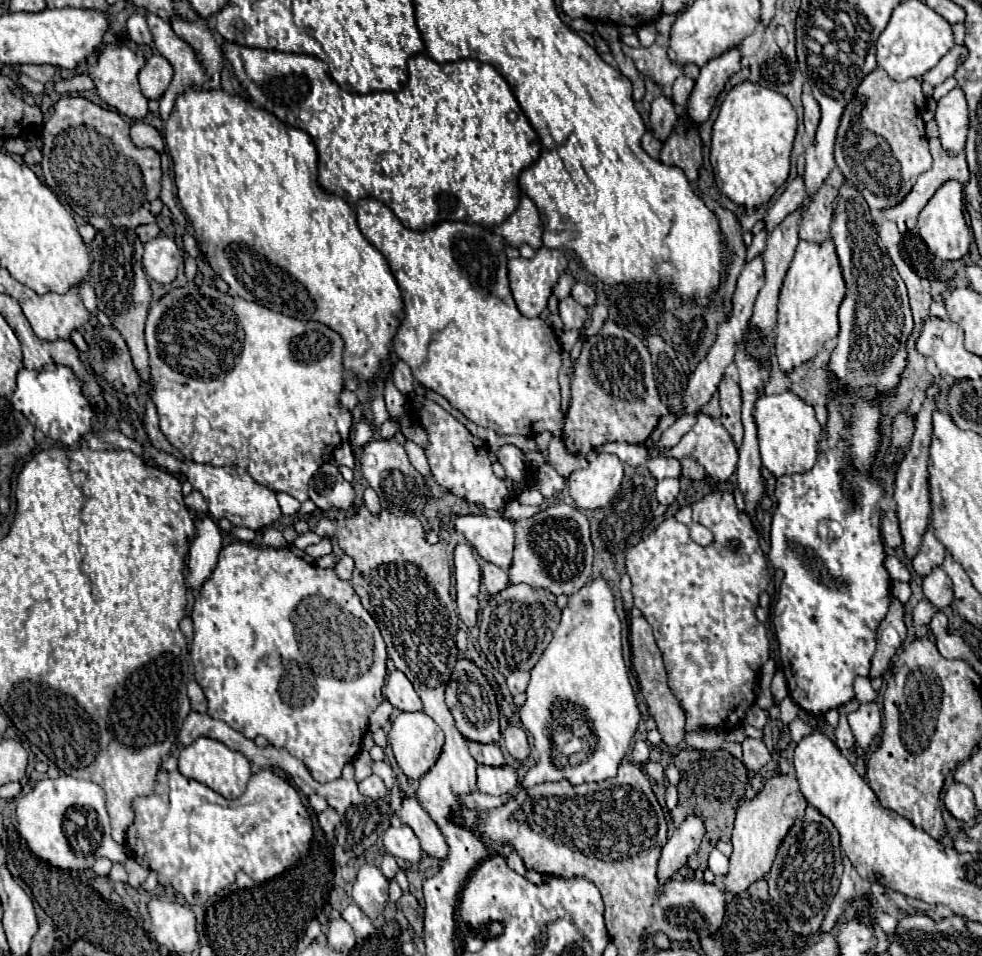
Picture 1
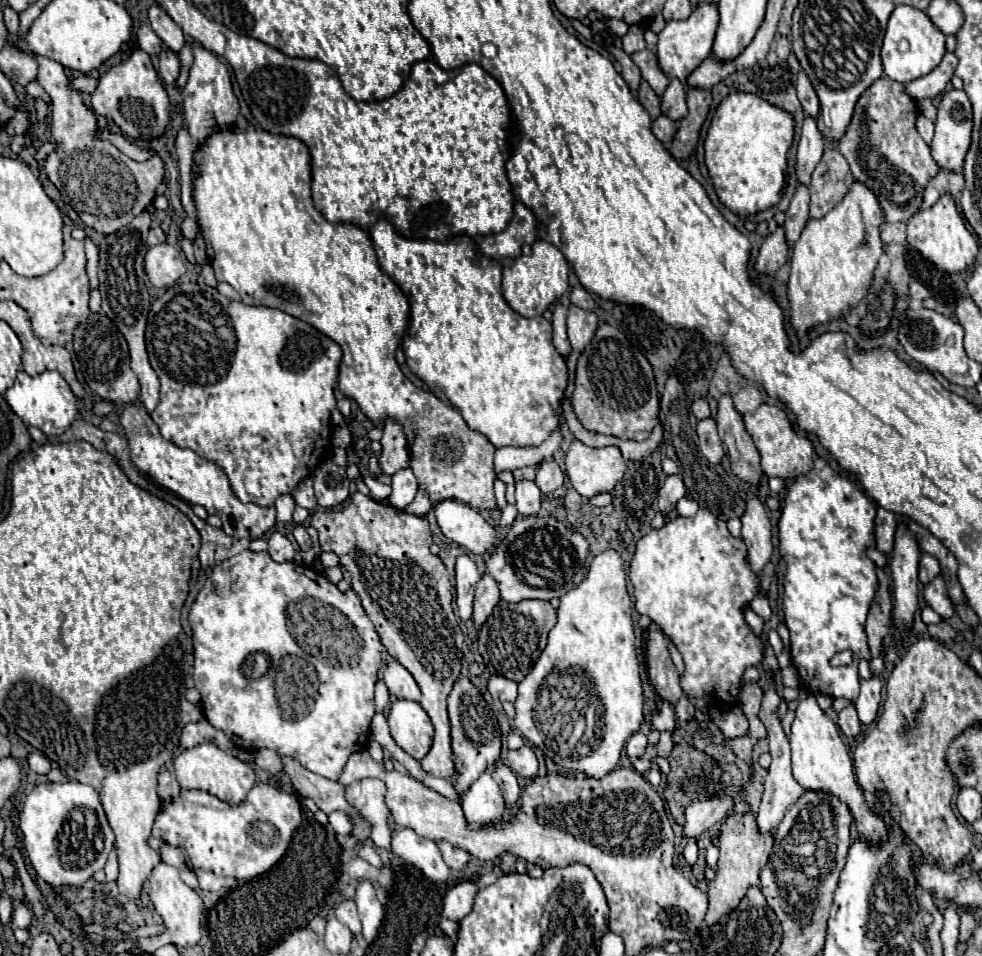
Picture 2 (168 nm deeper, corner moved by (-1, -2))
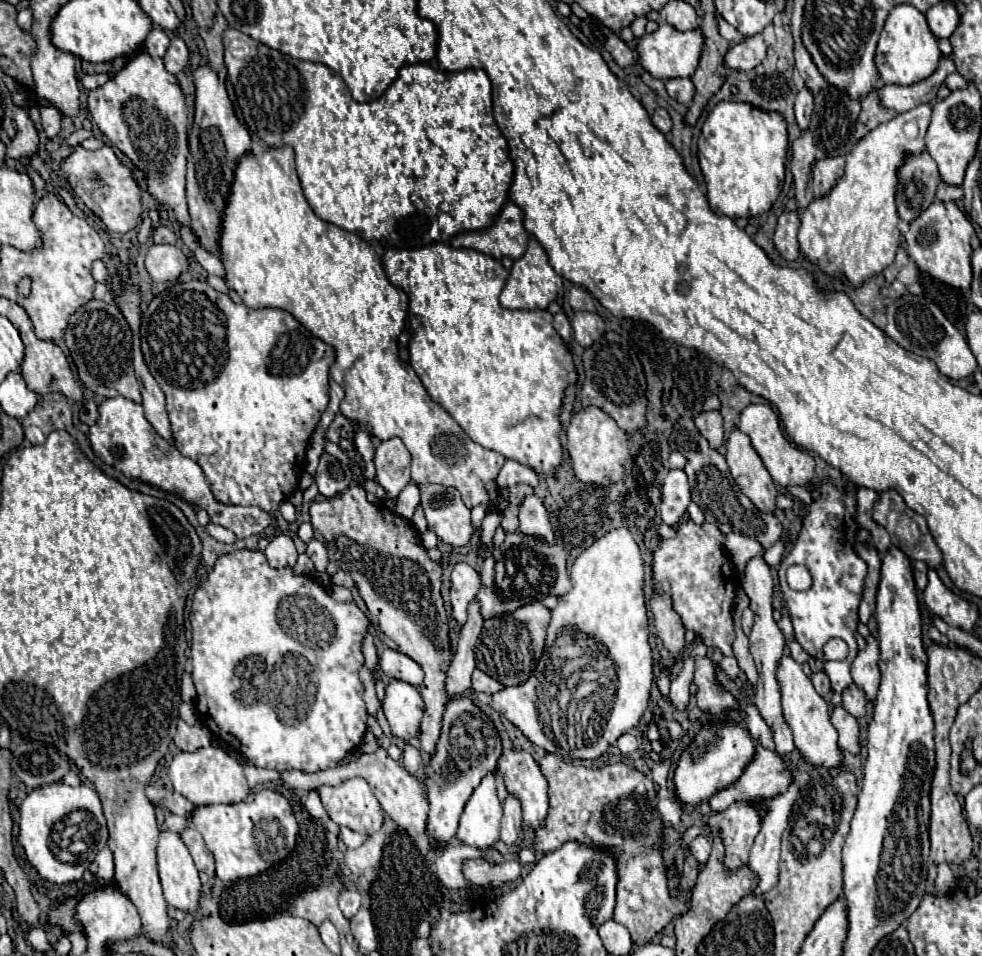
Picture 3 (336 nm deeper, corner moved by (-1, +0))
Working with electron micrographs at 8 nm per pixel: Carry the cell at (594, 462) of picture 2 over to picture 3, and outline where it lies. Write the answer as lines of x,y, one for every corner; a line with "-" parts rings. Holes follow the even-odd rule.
594,405
574,411
570,425
566,427
566,437
566,449
570,453
574,473
580,481
592,485
610,485
624,477
624,463
630,457
628,435
608,413

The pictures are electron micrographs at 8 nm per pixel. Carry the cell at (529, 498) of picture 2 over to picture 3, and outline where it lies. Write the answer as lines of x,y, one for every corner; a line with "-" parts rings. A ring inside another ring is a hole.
528,495
518,513
520,531
530,537
542,537
546,543
554,543
554,531
548,521
548,513
542,505
542,499
536,495

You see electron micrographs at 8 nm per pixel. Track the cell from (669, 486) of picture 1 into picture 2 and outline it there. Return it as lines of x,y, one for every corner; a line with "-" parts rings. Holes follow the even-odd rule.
680,475
666,477
664,485
658,491
658,507
660,507
660,511
664,515
668,515
668,511
676,507
678,499
684,497
684,493
686,493
686,489
684,489
684,483
682,483

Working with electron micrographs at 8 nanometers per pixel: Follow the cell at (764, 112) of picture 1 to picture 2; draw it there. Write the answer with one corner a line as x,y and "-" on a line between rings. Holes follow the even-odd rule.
730,91
728,97
718,105
710,123
710,133
706,135
704,141
706,167
710,171
720,201
738,215
754,215
758,211
778,205
786,179
786,155
792,145
792,139
794,139
794,119
788,111
782,111
780,107
766,103
758,95
750,95
744,91

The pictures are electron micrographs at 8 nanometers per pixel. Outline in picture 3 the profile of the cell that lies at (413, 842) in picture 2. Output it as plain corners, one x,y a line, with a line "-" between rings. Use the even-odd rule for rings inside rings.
452,843
446,845
444,853
438,853
438,851
426,853
426,859
432,863
434,873
448,889
464,889
468,885
462,873
462,865
464,861
476,859
476,857
484,857
484,853
470,845
452,845

